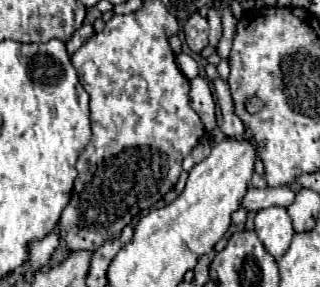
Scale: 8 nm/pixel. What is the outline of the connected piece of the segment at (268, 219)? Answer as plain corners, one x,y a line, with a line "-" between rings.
279,206
263,208
257,212
255,232
275,260
279,260
281,254
285,254
295,234
287,208
279,208

